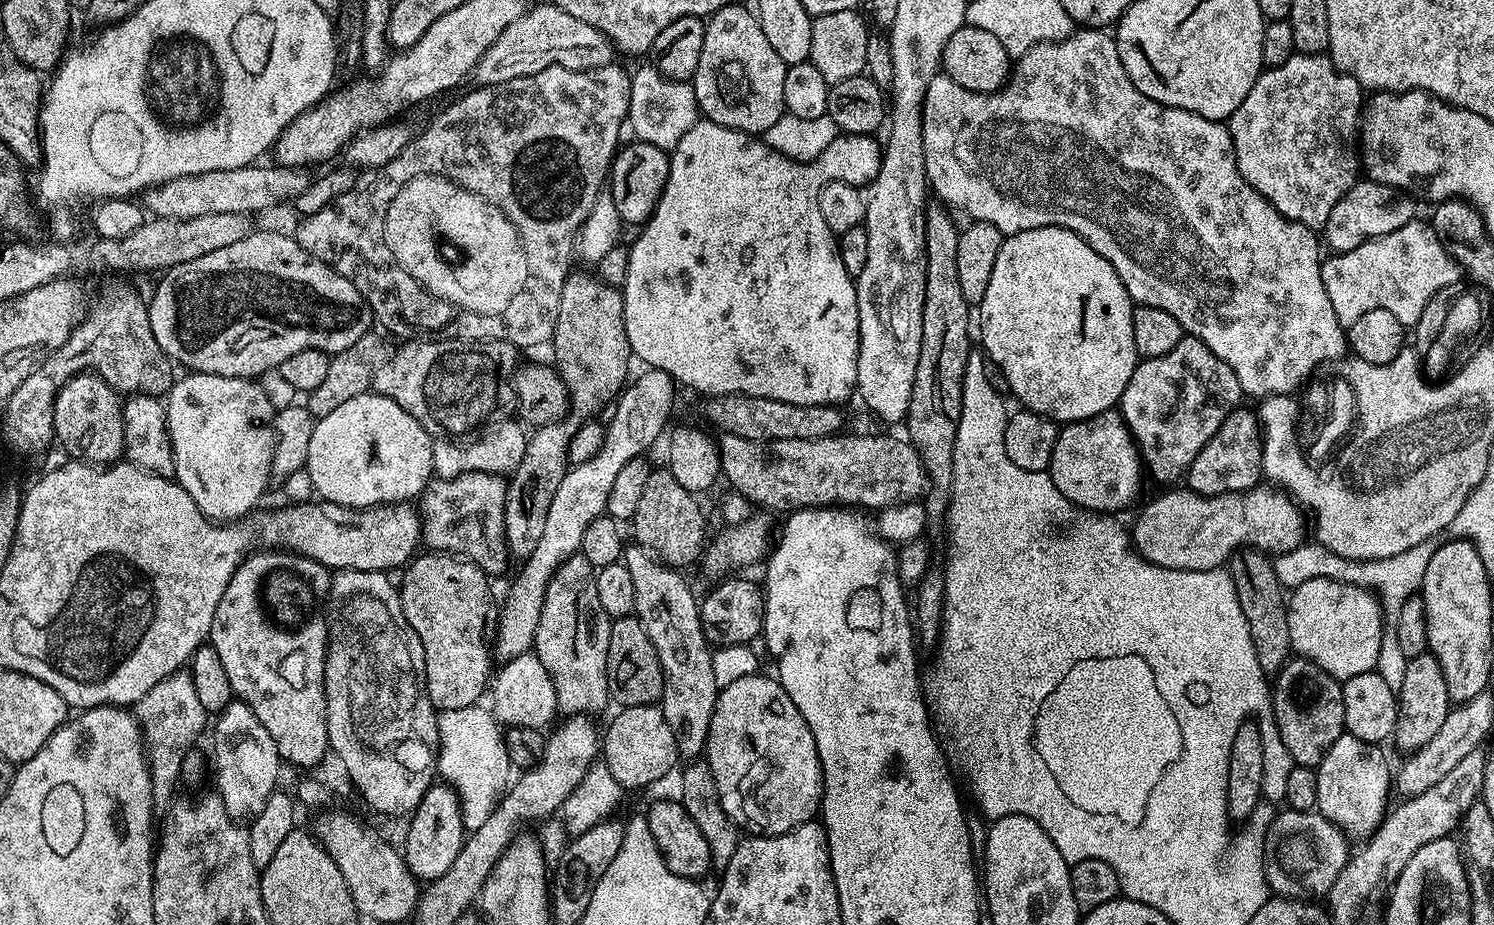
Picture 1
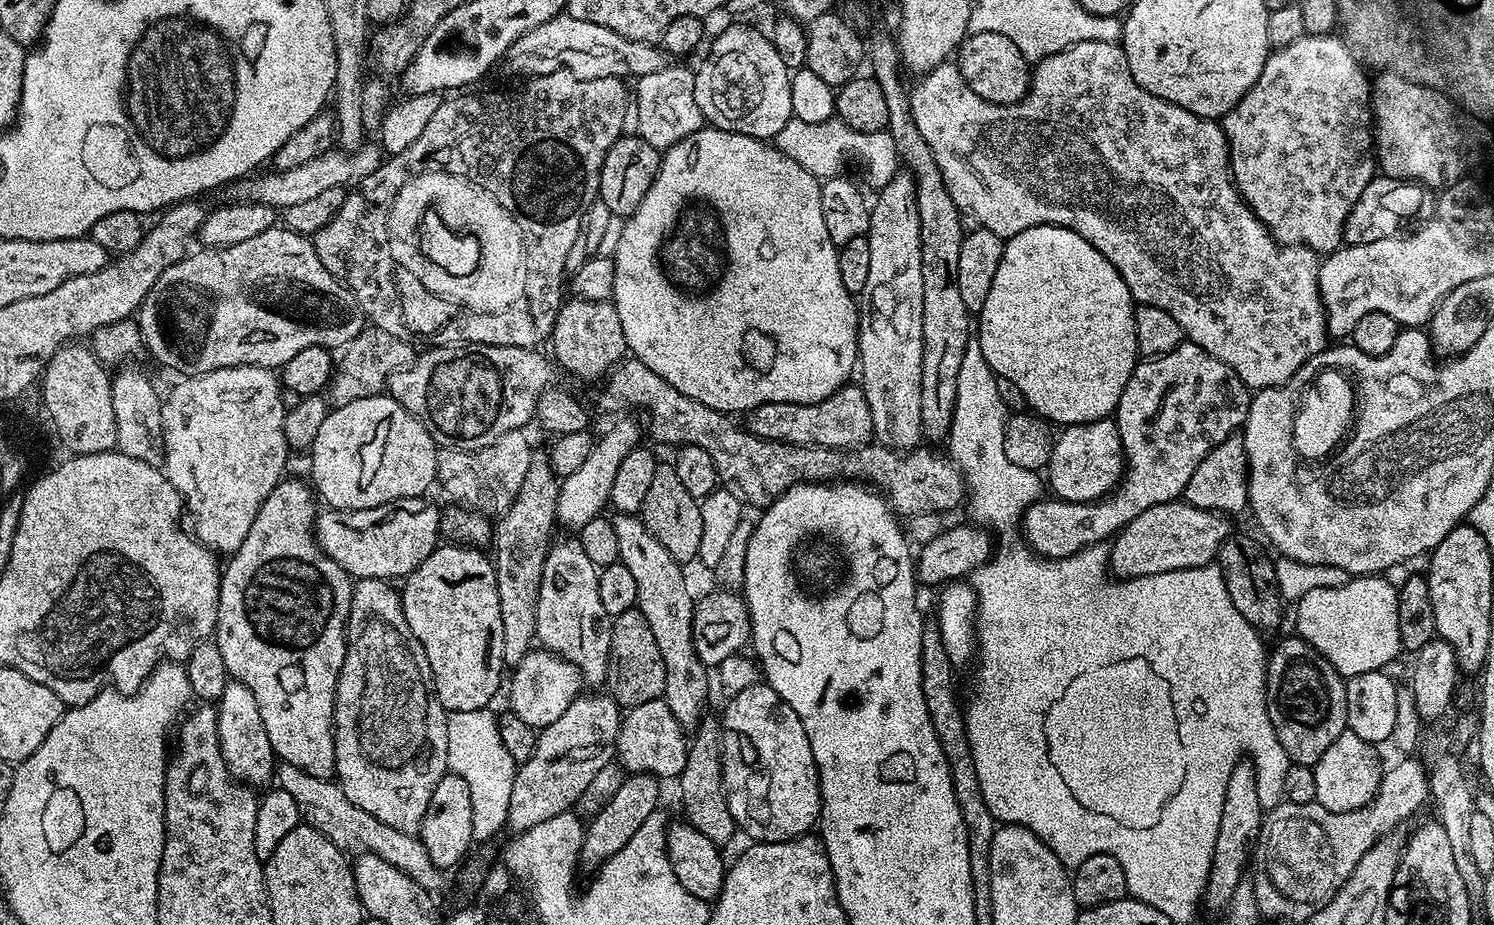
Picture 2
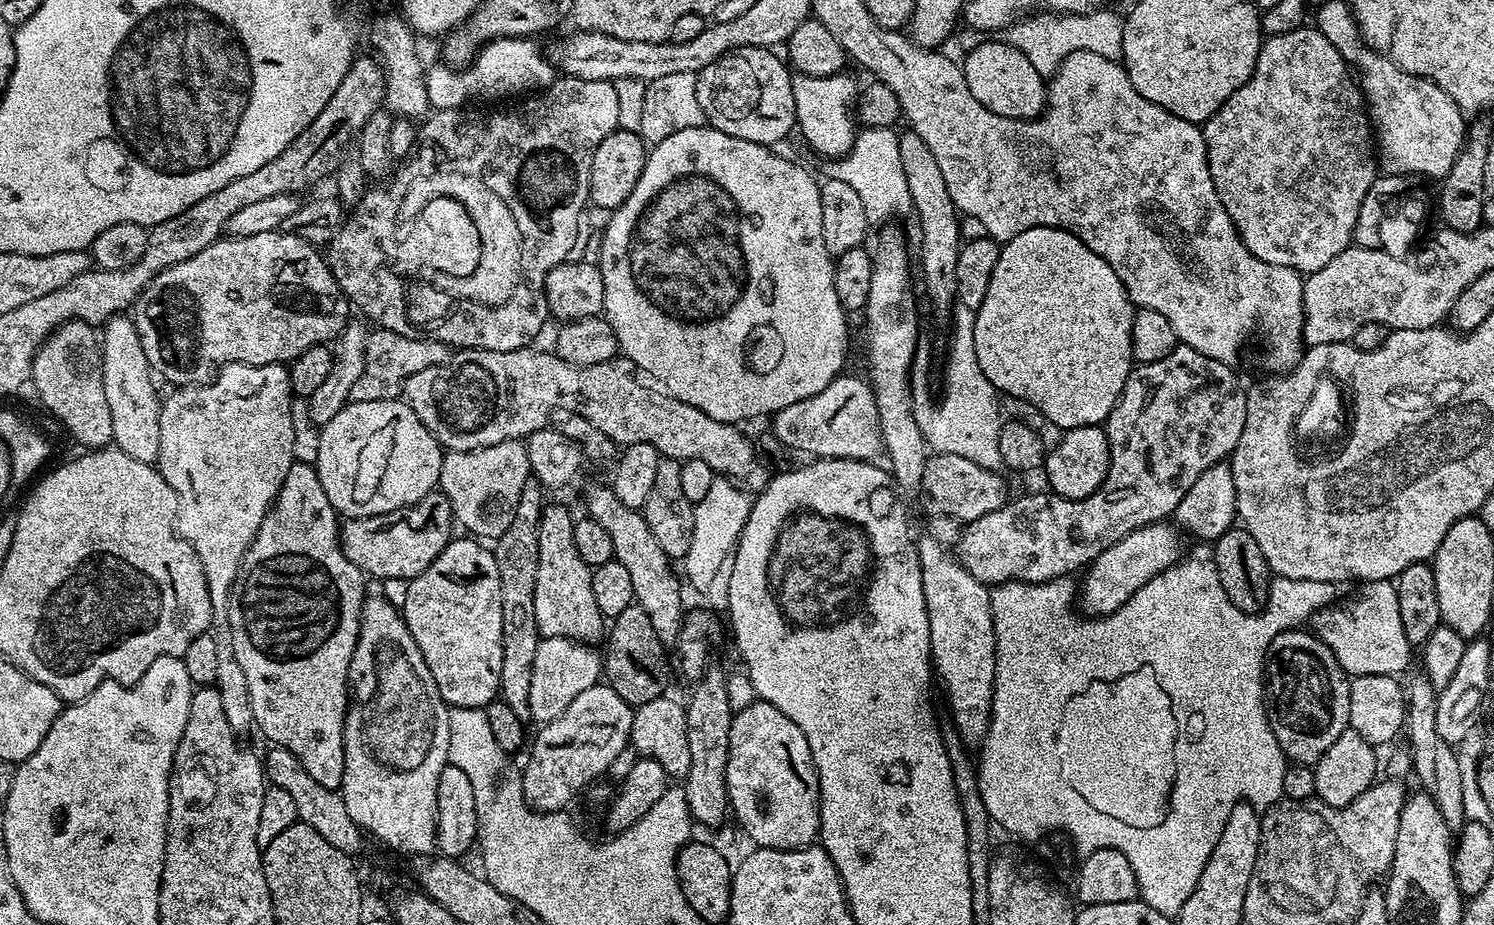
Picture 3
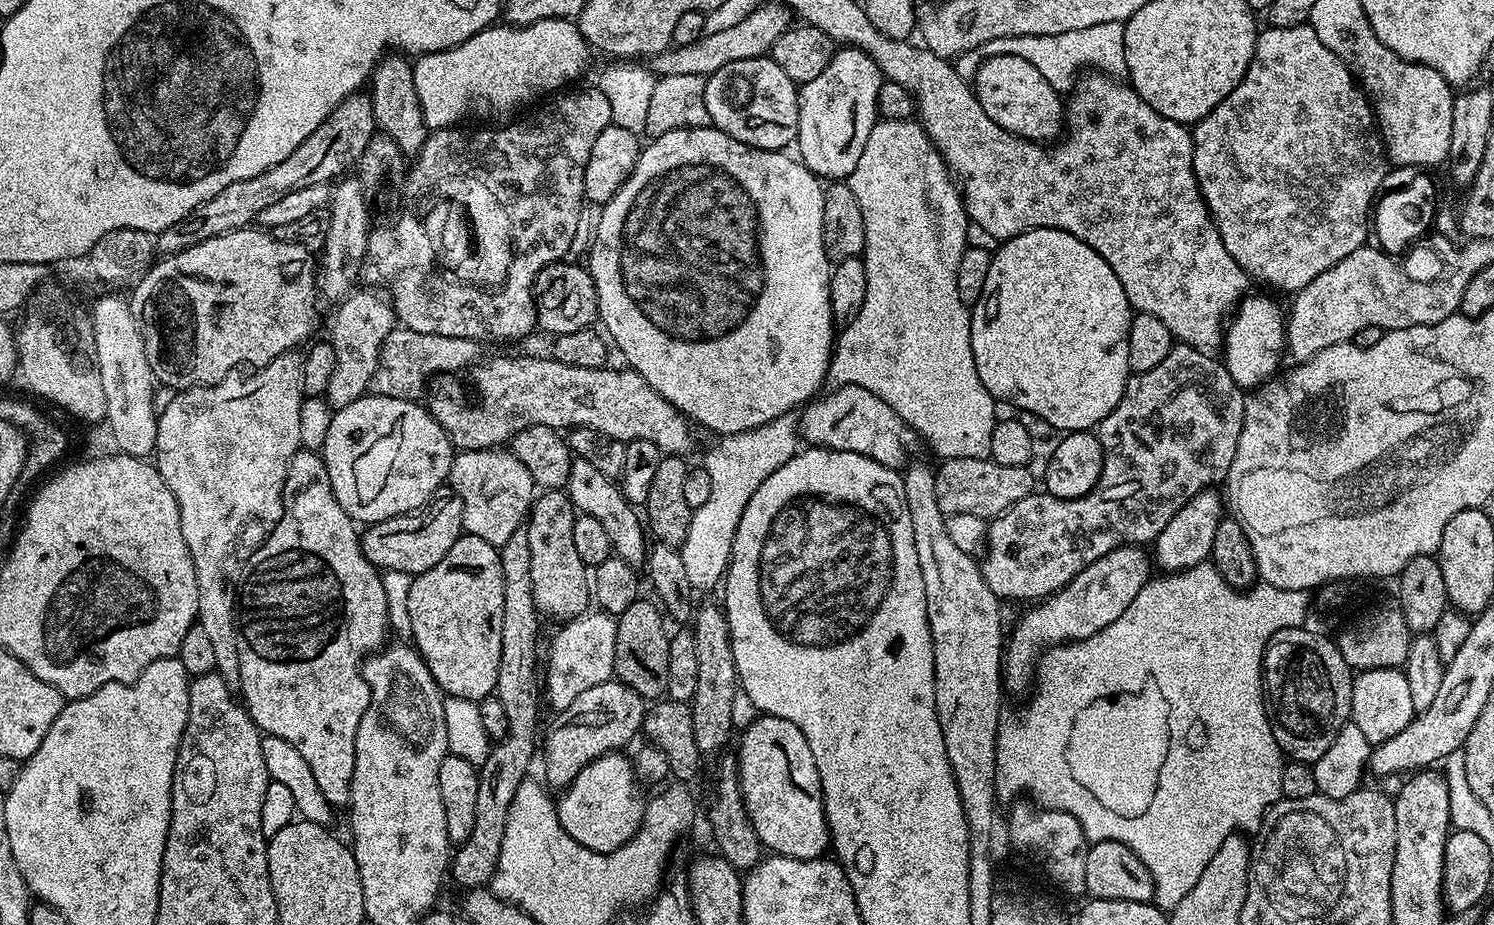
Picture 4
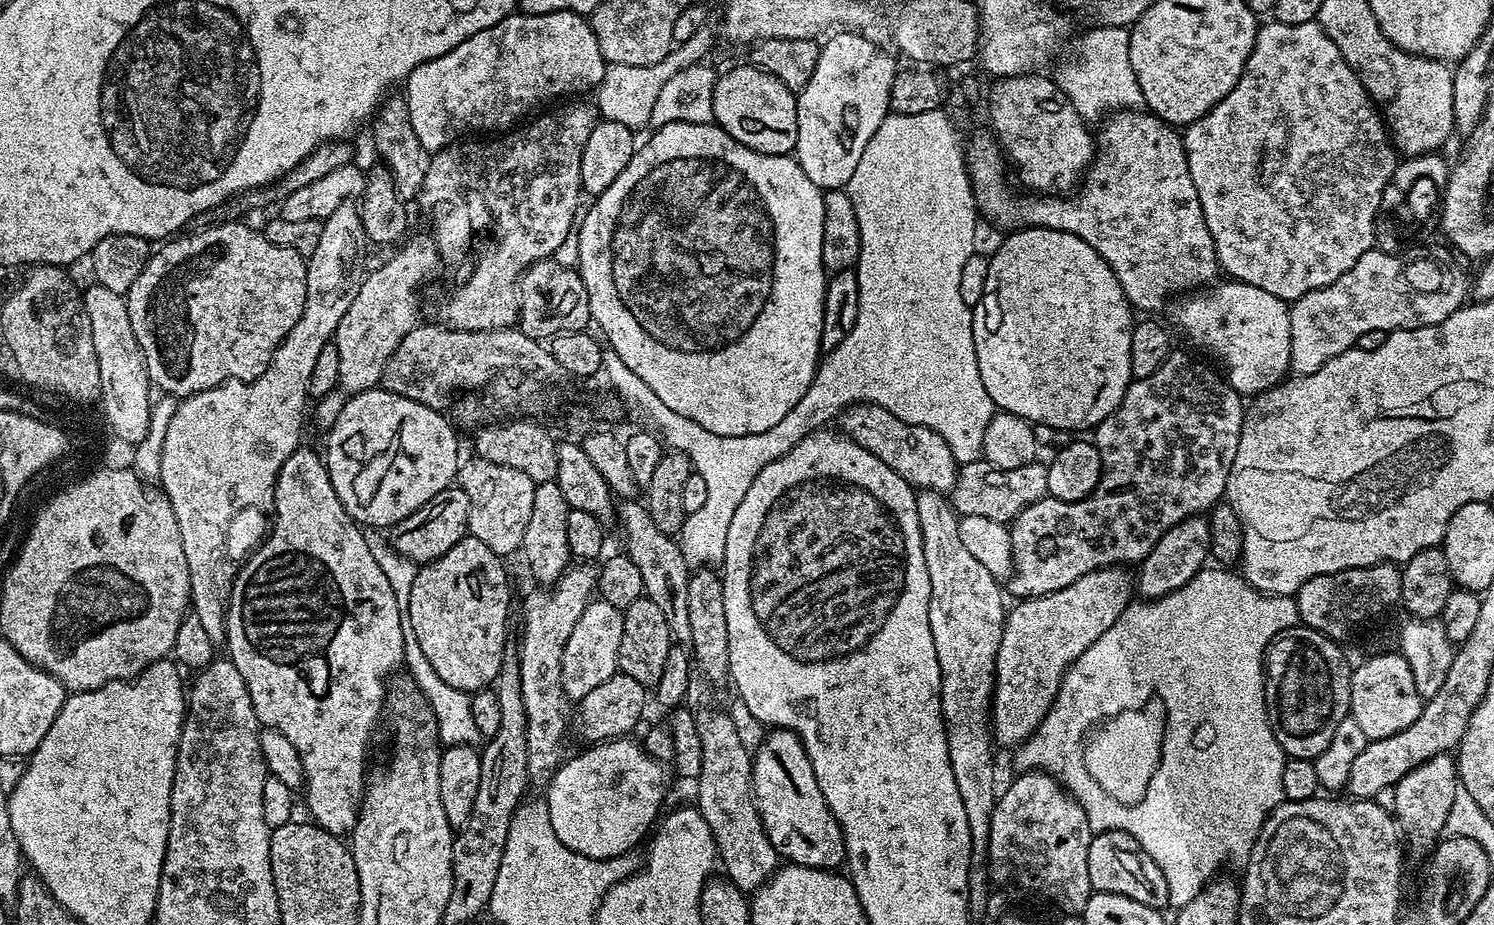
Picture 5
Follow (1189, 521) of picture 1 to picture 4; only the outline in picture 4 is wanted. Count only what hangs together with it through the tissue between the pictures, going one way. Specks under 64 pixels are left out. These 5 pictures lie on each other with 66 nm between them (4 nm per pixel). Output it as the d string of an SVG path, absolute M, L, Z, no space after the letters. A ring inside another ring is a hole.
M1126 544L1110 554L1102 554L1098 562L1090 562L1065 588L1055 596L1047 597L1021 618L1013 636L1009 637L1002 661L1002 680L1005 685L1031 685L1034 680L1034 669L1042 650L1057 644L1071 644L1074 640L1085 640L1098 630L1118 622L1122 610L1138 598L1138 590L1146 586L1154 576L1154 564L1143 547Z

